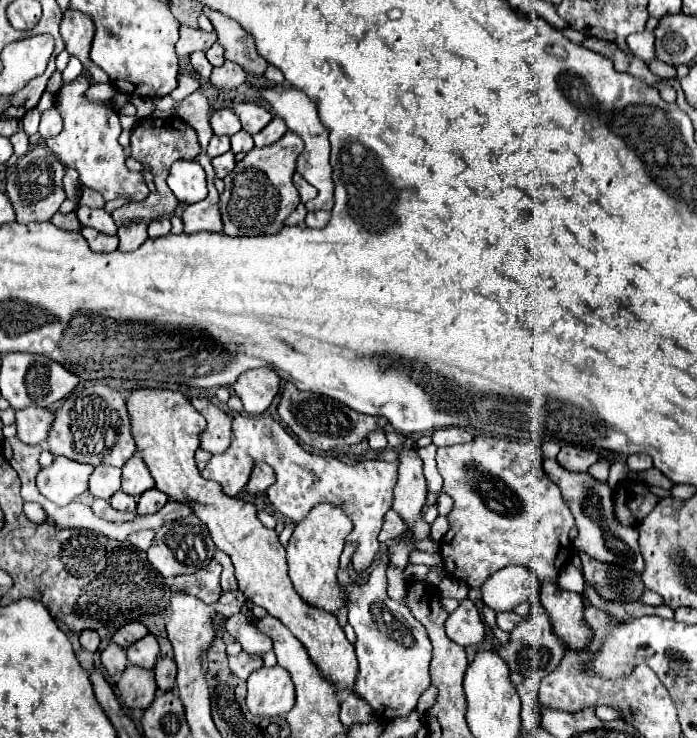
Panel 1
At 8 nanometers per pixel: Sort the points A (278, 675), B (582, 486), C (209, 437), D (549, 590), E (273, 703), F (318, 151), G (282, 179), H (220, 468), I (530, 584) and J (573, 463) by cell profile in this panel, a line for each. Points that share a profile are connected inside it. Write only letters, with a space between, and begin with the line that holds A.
A E
B
C
D
F
G
H
I
J

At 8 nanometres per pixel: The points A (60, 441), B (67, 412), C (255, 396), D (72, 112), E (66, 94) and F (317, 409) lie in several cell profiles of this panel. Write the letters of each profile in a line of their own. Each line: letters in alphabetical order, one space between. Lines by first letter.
A B
C
D E
F

